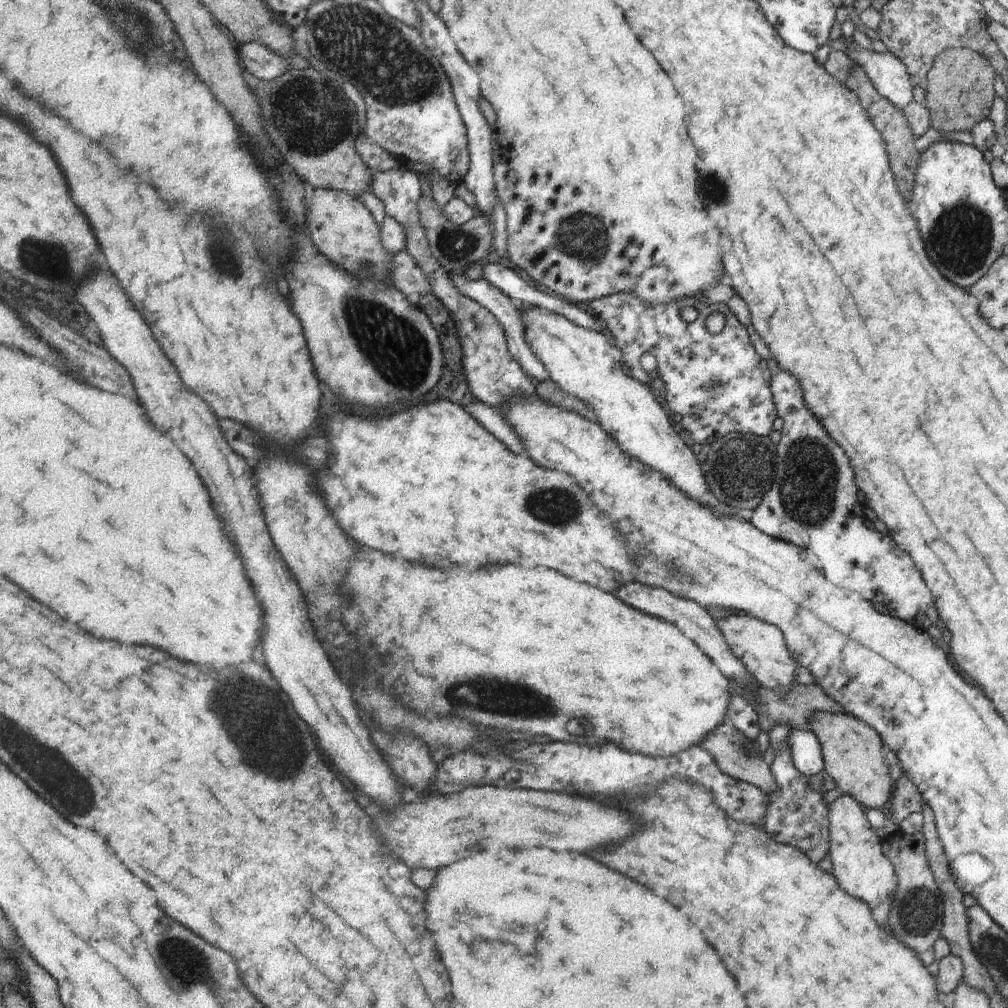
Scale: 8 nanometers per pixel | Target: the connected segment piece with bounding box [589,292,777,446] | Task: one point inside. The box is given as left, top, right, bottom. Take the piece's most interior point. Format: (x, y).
(718, 384)

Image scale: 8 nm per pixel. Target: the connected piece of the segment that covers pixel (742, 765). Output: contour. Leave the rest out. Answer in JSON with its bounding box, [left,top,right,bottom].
[699,722,777,796]

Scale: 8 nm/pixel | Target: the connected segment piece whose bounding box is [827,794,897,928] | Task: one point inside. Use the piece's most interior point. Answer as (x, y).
(861, 869)

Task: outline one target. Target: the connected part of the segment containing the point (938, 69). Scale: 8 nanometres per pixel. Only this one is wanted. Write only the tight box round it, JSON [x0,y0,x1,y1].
[923,46,995,132]

